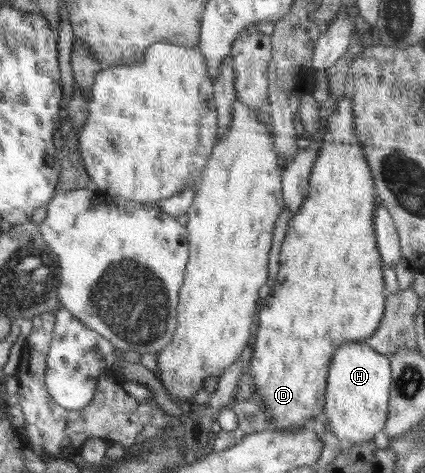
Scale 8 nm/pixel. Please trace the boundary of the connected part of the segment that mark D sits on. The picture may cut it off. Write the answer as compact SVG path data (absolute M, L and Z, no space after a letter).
M348 88L345 96L335 106L332 106L331 112L329 112L328 119L326 120L326 135L322 138L322 145L317 152L316 161L314 161L311 168L307 198L300 205L300 210L289 220L288 230L282 242L282 250L280 250L278 274L274 279L274 285L271 286L272 290L267 297L260 299L257 309L258 329L255 334L256 340L254 340L250 367L246 371L248 376L253 378L253 385L256 389L255 395L261 396L261 405L265 408L265 412L269 414L269 421L273 422L273 430L289 430L289 428L294 430L295 428L310 426L312 420L323 412L327 374L334 353L345 342L363 341L371 334L374 334L385 311L387 297L383 293L383 262L378 251L373 227L373 216L378 204L378 196L376 195L376 189L374 189L372 171L368 163L366 163L366 157L364 157L364 153L362 153L360 145L358 145L358 137L354 133L354 111L352 111L351 98L352 92Z

